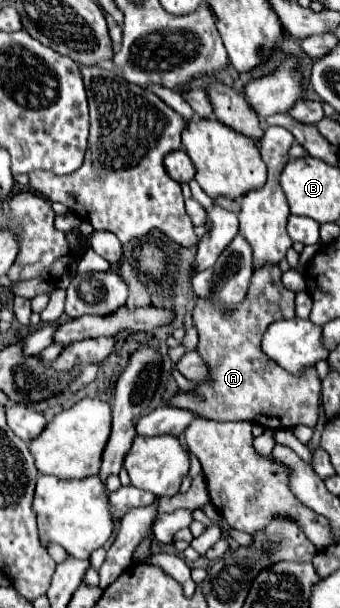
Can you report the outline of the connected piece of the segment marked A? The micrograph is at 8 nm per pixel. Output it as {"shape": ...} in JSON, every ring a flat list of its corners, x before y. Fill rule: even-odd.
{"shape":[[264,265,262,269,254,269,248,293,246,293,244,301,234,305,234,309,226,309,226,307,222,307,216,301,210,301,206,297,200,297,196,301,194,313,192,313,194,325,198,327,198,335,200,335,196,349,204,357,204,361,208,363,208,369,210,369,210,381,208,383,210,385,196,385,198,393,204,397,202,403,180,391,172,399,174,407,192,409,192,411,204,415,206,419,250,421,250,423,262,425,264,429,292,429,296,425,316,427,316,423,318,423,318,399,320,399,320,379,316,375,316,368,306,367,300,377,292,377,280,365,276,365,268,357,264,357,264,351,260,349,260,341,262,341,262,335,268,329,268,325,272,325,274,321,294,317,294,293,282,285,280,275,282,275,282,271,278,269,278,265]]}

